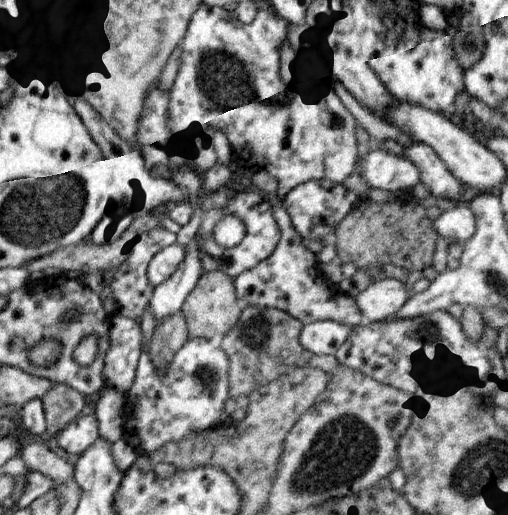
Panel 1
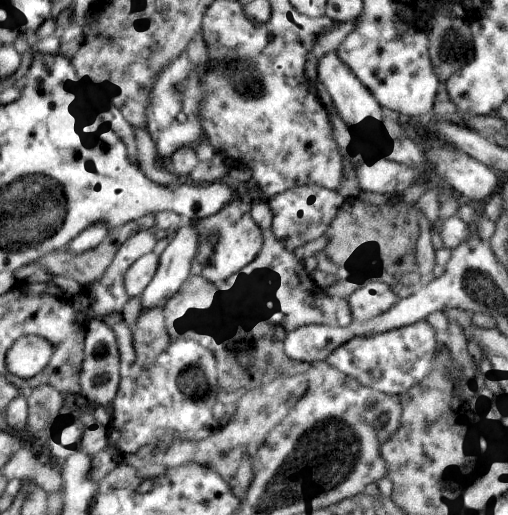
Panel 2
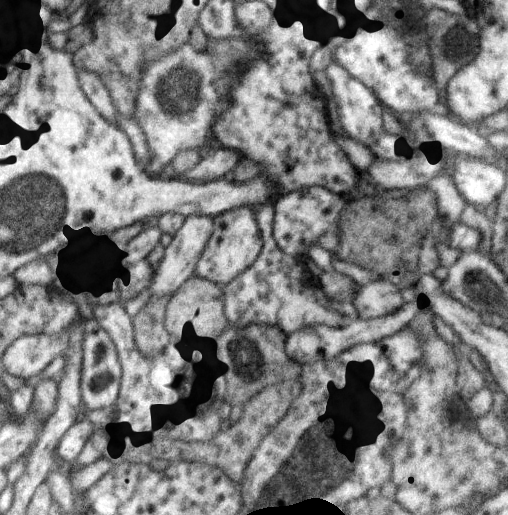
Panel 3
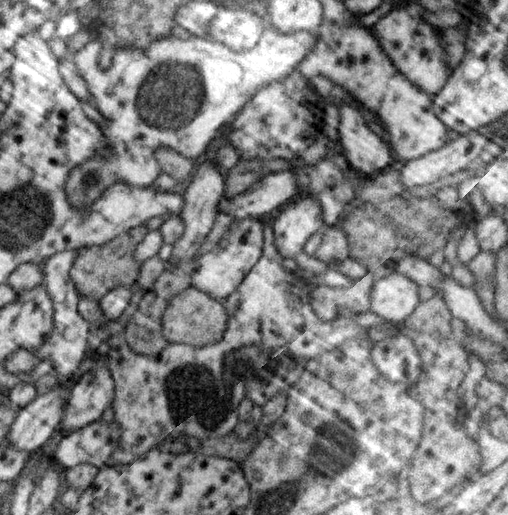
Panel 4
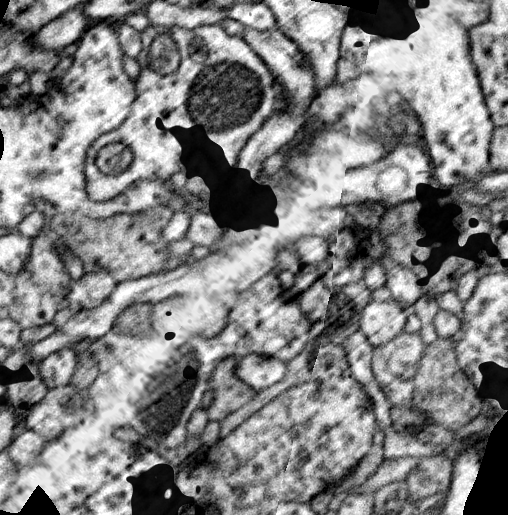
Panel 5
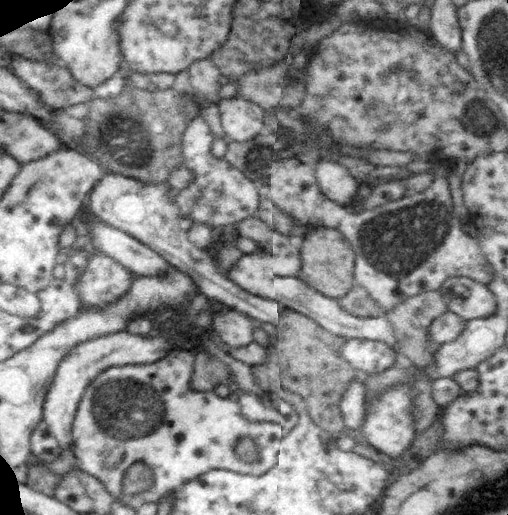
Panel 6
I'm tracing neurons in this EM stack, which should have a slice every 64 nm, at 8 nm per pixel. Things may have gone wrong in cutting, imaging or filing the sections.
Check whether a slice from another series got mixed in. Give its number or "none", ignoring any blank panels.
none

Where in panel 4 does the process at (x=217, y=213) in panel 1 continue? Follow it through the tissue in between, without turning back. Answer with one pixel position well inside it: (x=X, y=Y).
(x=218, y=274)

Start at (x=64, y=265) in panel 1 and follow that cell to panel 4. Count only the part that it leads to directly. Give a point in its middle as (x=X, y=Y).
(x=98, y=270)

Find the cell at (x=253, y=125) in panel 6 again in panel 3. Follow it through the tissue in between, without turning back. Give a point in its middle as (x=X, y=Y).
(x=380, y=298)

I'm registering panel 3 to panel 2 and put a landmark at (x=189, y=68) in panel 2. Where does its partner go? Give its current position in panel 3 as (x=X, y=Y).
(x=189, y=68)

